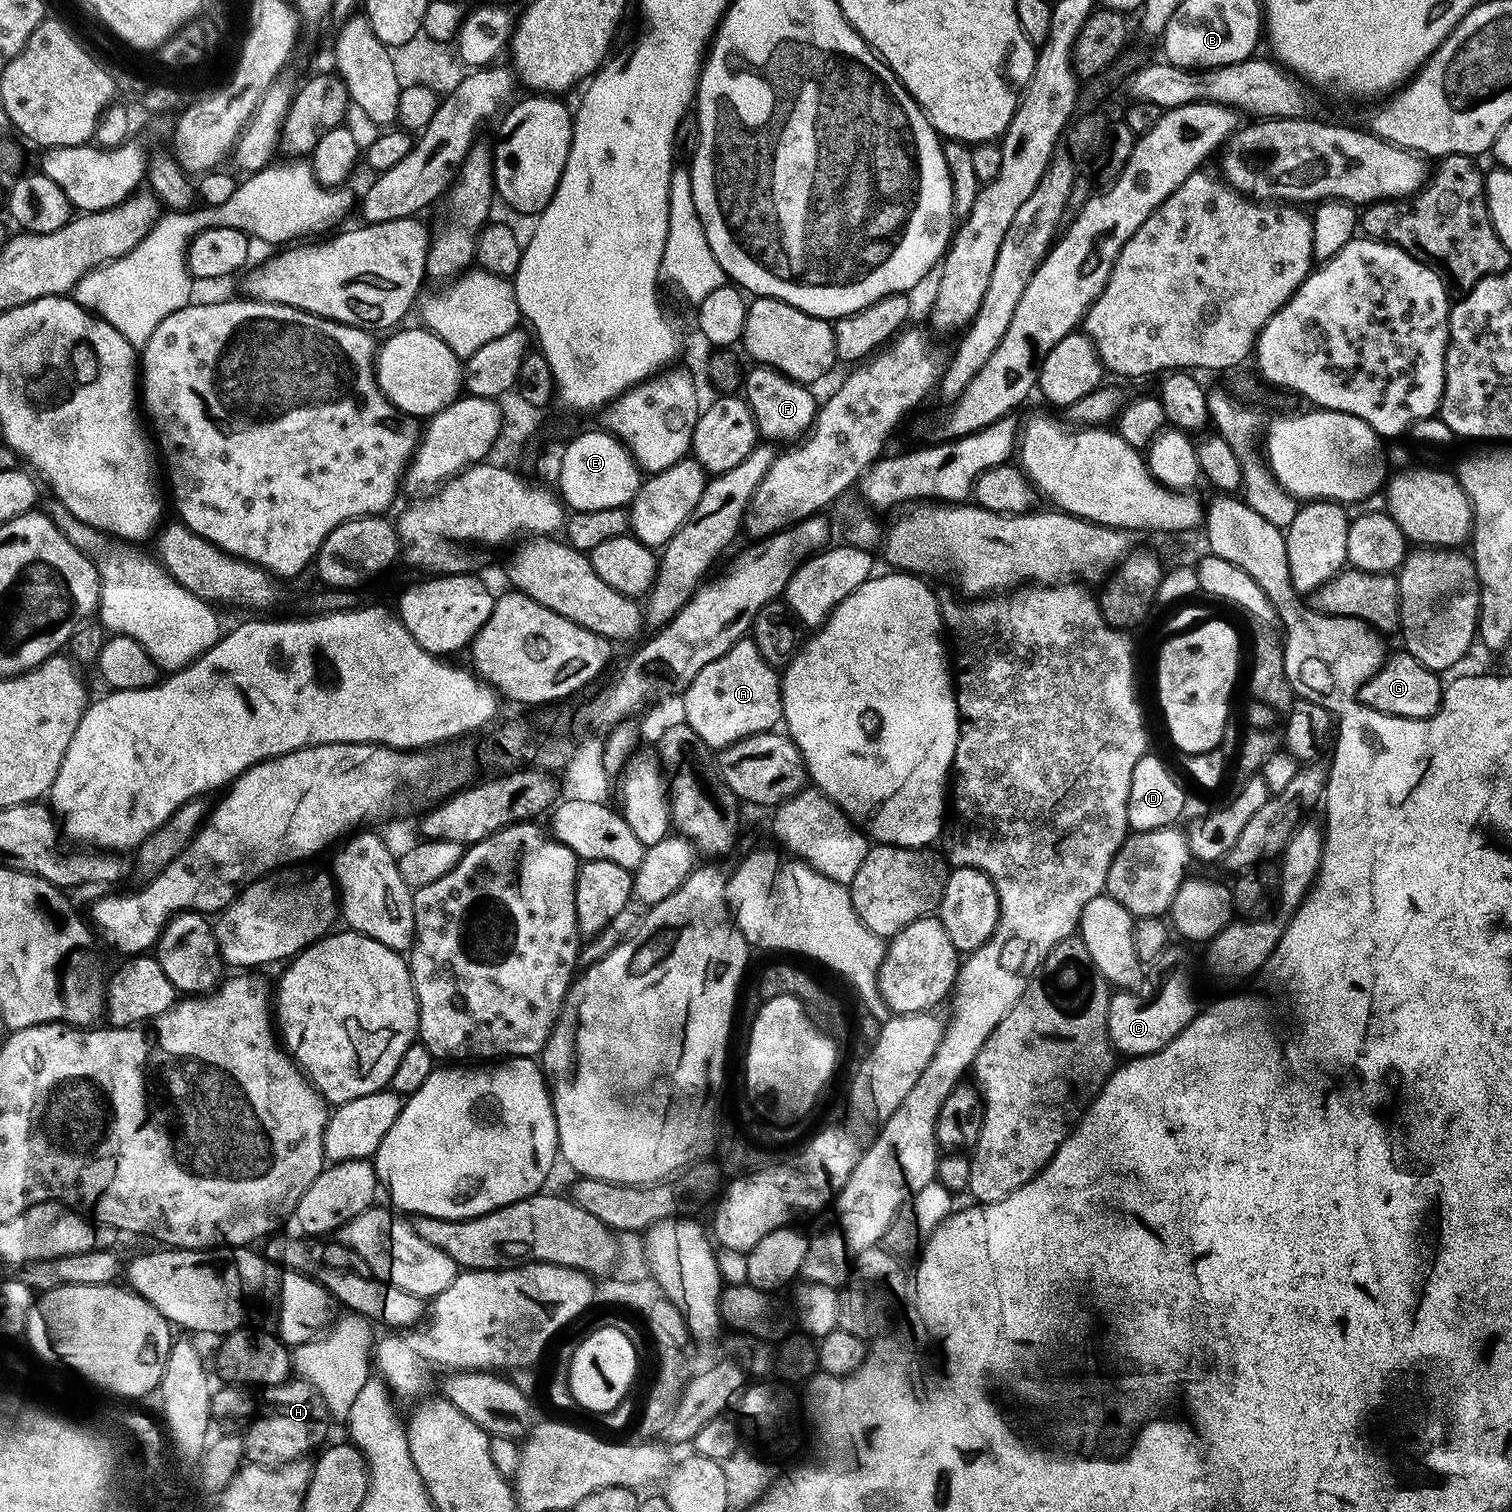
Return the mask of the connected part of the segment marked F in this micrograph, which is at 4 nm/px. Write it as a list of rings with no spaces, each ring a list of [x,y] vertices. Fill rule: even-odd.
[[[752,366],[743,377],[742,392],[756,420],[757,433],[763,439],[765,436],[768,440],[799,441],[811,429],[818,411],[818,399],[812,391],[773,368]]]

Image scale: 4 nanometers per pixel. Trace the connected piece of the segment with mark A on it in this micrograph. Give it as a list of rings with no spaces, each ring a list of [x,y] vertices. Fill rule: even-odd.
[[[745,638],[730,646],[722,658],[710,662],[710,666],[694,678],[687,695],[697,696],[704,703],[696,712],[697,718],[704,724],[737,724],[744,728],[740,730],[772,730],[781,723],[784,711],[781,683],[781,673],[762,658],[754,641]]]

